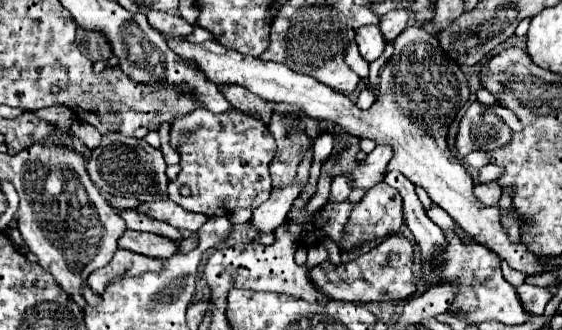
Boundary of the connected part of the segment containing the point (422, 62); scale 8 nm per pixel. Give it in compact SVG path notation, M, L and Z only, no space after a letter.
M406 27L392 41L394 55L380 73L380 95L368 111L360 111L346 95L336 93L334 89L318 83L308 75L298 75L282 63L246 57L214 41L190 43L184 37L162 37L176 55L194 61L196 67L202 69L202 73L216 85L238 83L266 101L290 103L310 117L334 121L350 135L370 137L376 143L390 143L394 147L394 157L390 159L385 174L398 169L414 185L424 187L430 199L438 207L442 207L472 239L506 259L512 269L522 271L526 275L536 275L544 271L542 261L536 255L528 253L522 243L510 243L506 231L500 225L498 205L484 207L474 199L472 175L450 153L446 143L448 125L456 117L462 103L468 101L470 89L456 61L450 59L450 55L444 53L436 39L422 27Z

